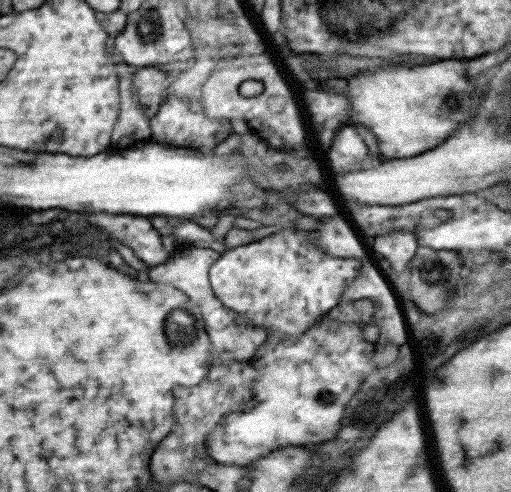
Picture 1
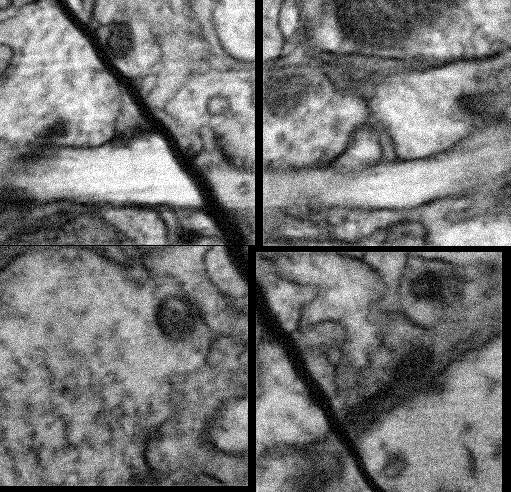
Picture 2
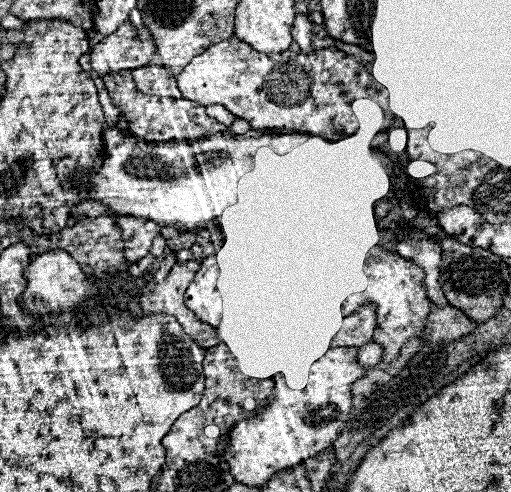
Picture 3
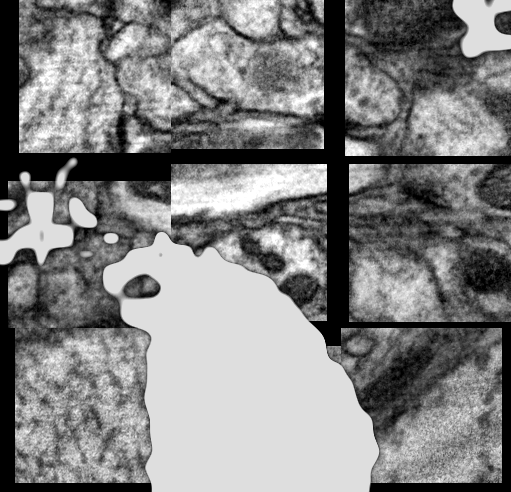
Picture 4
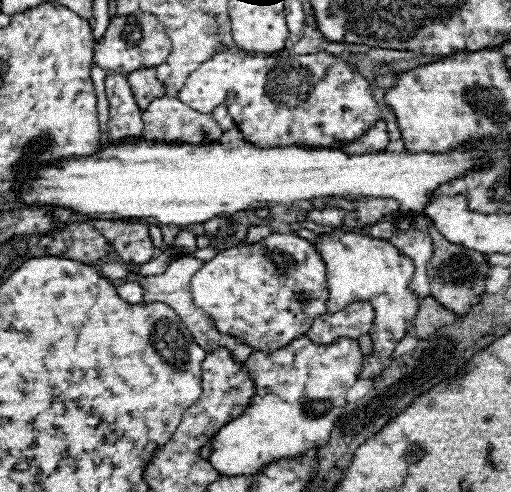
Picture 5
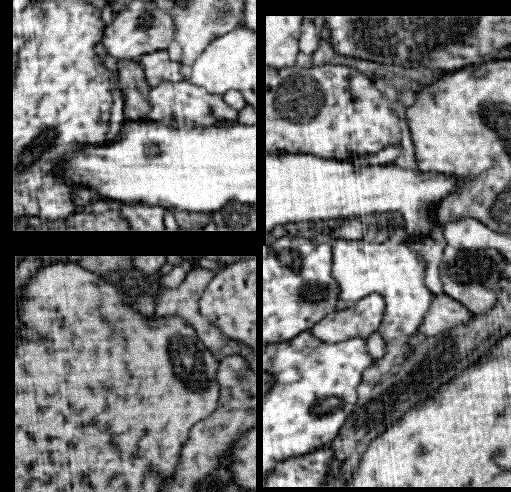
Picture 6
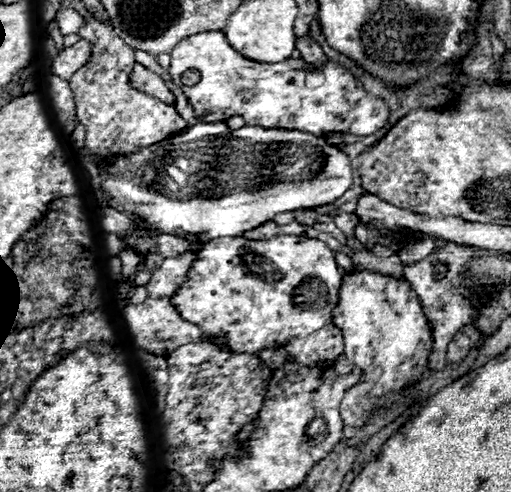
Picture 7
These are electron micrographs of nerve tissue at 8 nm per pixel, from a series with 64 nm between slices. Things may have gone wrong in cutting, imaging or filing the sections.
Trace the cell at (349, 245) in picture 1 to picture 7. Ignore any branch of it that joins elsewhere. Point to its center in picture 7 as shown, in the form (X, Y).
(384, 331)

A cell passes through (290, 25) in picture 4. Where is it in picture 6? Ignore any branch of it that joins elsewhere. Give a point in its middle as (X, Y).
(309, 44)

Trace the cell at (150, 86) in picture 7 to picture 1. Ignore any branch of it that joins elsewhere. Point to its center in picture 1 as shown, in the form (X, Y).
(149, 85)

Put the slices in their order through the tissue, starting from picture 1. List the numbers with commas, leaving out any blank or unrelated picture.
1, 2, 5, 6, 3, 4, 7

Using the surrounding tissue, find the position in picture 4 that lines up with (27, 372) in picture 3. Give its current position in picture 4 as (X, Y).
(42, 362)

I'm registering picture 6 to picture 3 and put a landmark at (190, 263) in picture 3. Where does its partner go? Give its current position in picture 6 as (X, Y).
(204, 273)

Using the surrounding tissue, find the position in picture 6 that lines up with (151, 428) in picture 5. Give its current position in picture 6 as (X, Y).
(165, 438)

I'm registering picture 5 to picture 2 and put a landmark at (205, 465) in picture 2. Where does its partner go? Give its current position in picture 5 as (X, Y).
(198, 483)

